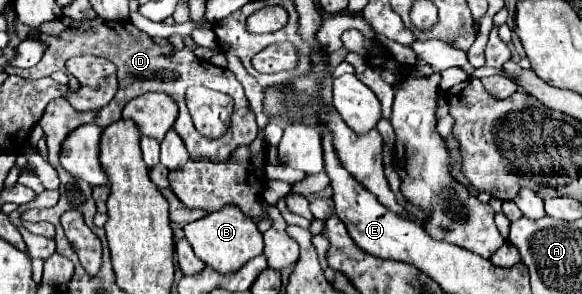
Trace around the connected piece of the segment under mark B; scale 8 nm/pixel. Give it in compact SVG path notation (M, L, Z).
M222 208L218 212L210 212L204 218L190 222L184 226L184 236L190 242L190 246L194 248L194 254L212 270L220 272L220 274L232 274L236 270L240 270L248 260L256 258L262 254L262 234L256 228L256 224L252 224L252 220L248 216L244 216L238 208Z

